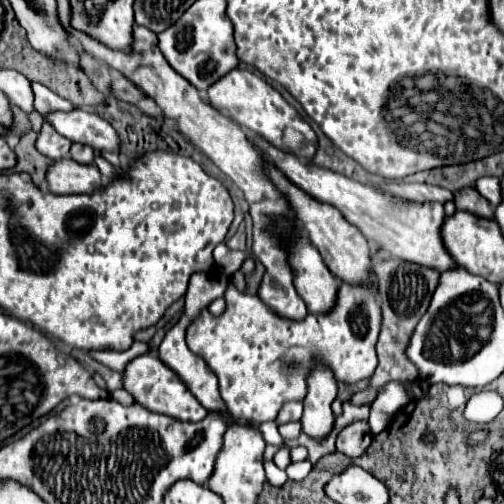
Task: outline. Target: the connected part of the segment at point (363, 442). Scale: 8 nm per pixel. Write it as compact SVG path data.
M368 422L353 423L345 426L337 436L337 452L347 456L361 456L371 445L373 440Z

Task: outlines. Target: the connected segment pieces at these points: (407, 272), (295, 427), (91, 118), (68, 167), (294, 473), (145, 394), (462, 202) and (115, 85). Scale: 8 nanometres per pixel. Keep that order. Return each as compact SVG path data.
M383 258L375 260L375 274L379 278L379 298L381 298L381 332L379 332L379 342L377 342L377 356L379 356L379 366L375 374L369 380L367 390L357 392L351 398L351 404L363 406L371 404L377 398L377 392L381 390L379 384L387 384L393 380L403 380L415 382L418 379L418 370L410 360L407 360L407 342L419 322L419 318L427 312L431 294L437 288L439 282L439 272L415 266L409 262L401 262L395 258Z
M299 422L281 424L281 426L279 426L279 432L281 432L281 436L283 436L285 440L295 440L295 438L299 438L299 434L301 434L301 424L299 424Z
M73 108L71 112L49 112L43 120L71 142L87 144L93 150L117 150L119 138L111 124L97 114Z
M71 158L57 160L47 170L47 188L51 194L87 194L101 188L101 174L95 164L83 166Z
M303 460L303 462L297 462L297 464L289 464L285 472L287 472L289 480L303 480L311 472L311 462Z
M143 354L143 356L137 356L135 360L131 360L125 366L123 386L135 398L135 402L139 402L143 408L147 408L151 412L173 416L175 420L183 420L183 422L199 422L207 416L207 410L187 390L187 386L181 382L181 378L173 370L169 370L157 356Z
M465 188L461 192L455 192L455 206L461 212L469 212L473 216L479 218L487 218L493 220L493 208L489 206L489 202L473 188Z
M113 72L113 80L111 80L111 94L123 102L131 102L137 104L139 100L143 100L145 96L141 94L139 88L135 88L135 84L131 84L127 78L119 76Z

